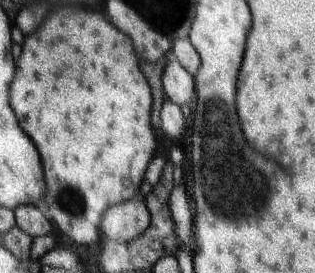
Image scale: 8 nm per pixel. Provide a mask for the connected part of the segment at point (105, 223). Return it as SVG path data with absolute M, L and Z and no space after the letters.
M140 195L108 207L100 219L100 233L108 242L130 242L142 235L151 222L151 213Z

